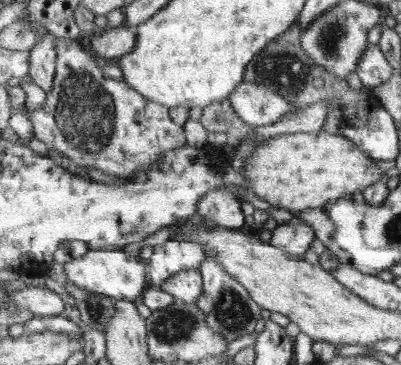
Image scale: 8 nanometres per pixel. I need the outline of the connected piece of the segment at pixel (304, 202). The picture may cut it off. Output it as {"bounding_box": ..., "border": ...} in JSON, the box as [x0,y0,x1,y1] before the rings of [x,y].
{"bounding_box":[244,131,385,213],"border":[[[325,131],[290,133],[276,135],[270,139],[261,139],[260,147],[246,161],[244,172],[246,172],[246,178],[252,182],[252,191],[259,198],[268,201],[275,207],[284,207],[291,213],[326,207],[332,201],[338,201],[338,199],[358,191],[363,192],[370,185],[385,180],[385,173],[382,172],[382,169],[364,150],[358,149],[358,145],[354,144],[354,141],[340,133],[328,134]]]}

